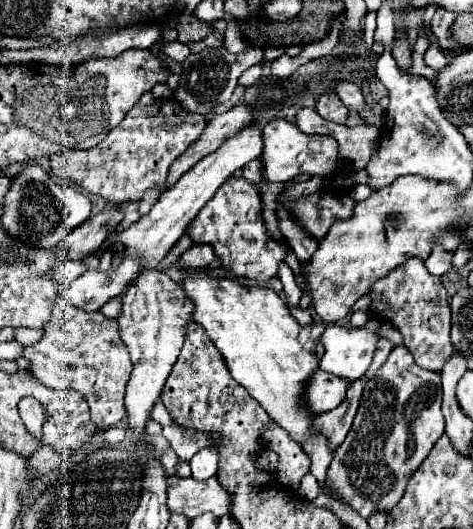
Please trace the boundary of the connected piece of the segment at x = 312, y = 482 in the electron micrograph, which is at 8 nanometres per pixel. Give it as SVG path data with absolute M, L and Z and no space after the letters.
M306 474L306 478L302 478L302 484L300 484L300 488L298 488L298 494L300 494L302 498L306 498L306 500L316 498L316 496L320 494L320 484L318 484L318 480L316 480L312 474Z

